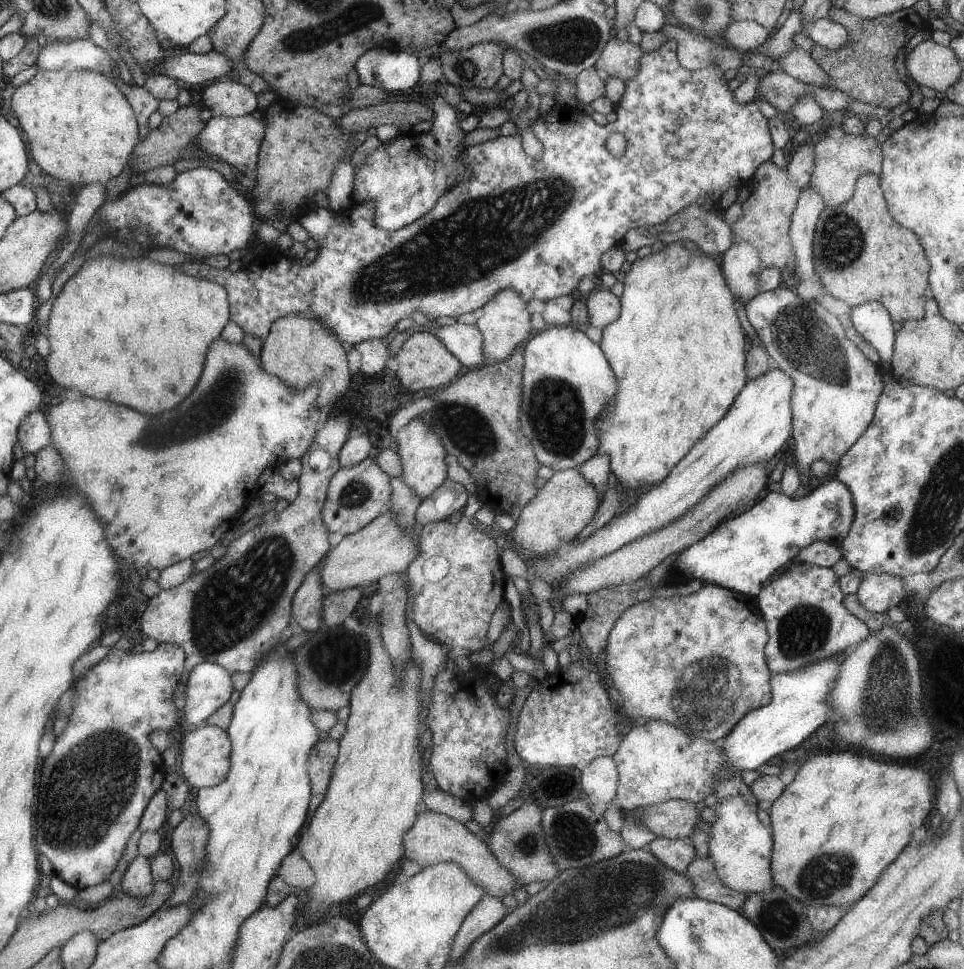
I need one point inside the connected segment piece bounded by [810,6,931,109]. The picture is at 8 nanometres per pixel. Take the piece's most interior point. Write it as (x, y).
(873, 43)

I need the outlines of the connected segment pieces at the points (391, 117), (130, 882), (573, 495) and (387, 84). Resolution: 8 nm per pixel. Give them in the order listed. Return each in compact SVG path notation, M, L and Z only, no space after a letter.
M389 100L389 102L358 109L349 108L340 119L334 121L342 131L356 133L372 132L378 126L391 123L413 127L417 122L432 121L433 117L430 103Z
M137 855L129 864L121 884L121 890L129 897L146 897L153 890L150 859Z
M576 467L554 471L536 496L520 510L509 534L515 544L535 552L538 557L552 553L560 544L580 534L579 530L592 520L595 510L600 508L599 502L602 502L602 494L584 475L577 476Z
M375 47L356 61L355 72L360 84L383 88L387 92L411 89L419 83L417 57L409 52Z

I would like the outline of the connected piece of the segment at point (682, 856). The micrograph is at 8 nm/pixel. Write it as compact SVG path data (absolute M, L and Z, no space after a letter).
M655 836L645 848L656 855L665 866L679 874L695 858L694 846L689 837L668 839Z

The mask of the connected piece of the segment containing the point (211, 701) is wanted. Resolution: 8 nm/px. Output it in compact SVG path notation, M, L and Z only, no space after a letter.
M201 663L195 666L185 678L184 705L183 709L179 709L179 717L187 722L187 725L198 726L210 714L215 713L221 705L229 700L229 694L233 690L229 677L230 673L224 667L213 663Z

